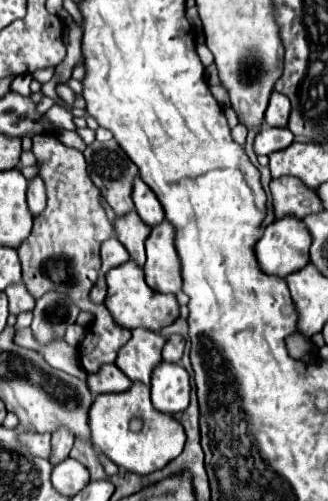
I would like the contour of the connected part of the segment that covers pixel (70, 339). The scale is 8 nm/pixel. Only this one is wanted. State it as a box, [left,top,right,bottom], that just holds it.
[64,325,84,347]

